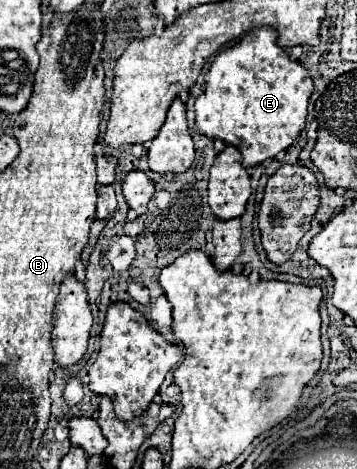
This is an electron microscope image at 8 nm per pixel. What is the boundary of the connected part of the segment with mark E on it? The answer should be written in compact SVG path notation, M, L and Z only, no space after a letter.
M256 28L232 48L222 50L206 78L204 98L196 100L196 128L242 152L244 166L258 166L290 148L306 126L306 106L314 92L310 74L276 44L274 28Z

